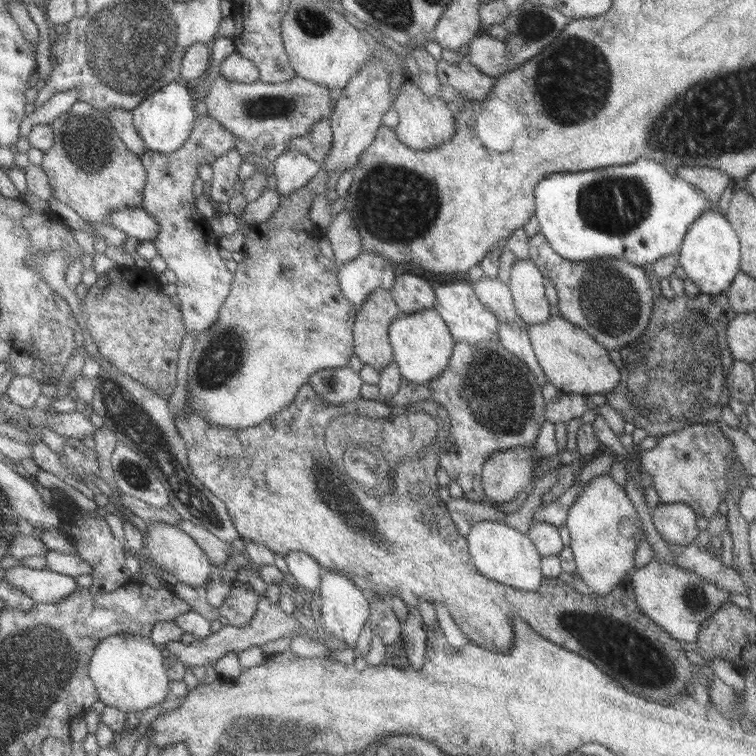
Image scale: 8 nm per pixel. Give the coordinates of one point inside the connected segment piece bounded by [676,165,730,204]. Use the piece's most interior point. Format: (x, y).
(711, 181)

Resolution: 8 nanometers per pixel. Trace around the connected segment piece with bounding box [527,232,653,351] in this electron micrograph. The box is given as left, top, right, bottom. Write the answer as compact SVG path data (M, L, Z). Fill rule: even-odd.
M539 232L528 237L527 248L529 250L528 259L539 269L544 280L549 280L555 288L557 306L554 312L566 322L583 330L583 333L591 337L604 350L619 350L645 331L653 308L653 291L649 287L649 279L643 268L633 266L623 259L577 261L573 266L573 262L555 254Z

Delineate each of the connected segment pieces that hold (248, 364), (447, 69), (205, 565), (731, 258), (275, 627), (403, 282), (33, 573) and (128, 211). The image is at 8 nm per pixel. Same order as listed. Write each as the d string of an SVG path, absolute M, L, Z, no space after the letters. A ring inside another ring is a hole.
M322 169L311 182L310 186L297 190L295 194L291 196L282 196L279 208L277 212L269 218L269 236L271 236L271 244L269 244L269 250L267 250L267 232L265 230L259 230L259 240L253 240L253 248L255 250L249 250L249 242L247 242L247 253L244 253L245 257L242 261L238 262L239 266L234 272L235 280L231 289L231 294L227 297L223 308L219 314L218 319L211 326L210 330L207 330L204 334L198 337L195 351L193 352L190 360L189 371L189 393L193 397L191 405L207 419L207 421L213 423L215 426L227 427L230 429L246 429L249 427L257 426L263 421L275 416L278 412L286 409L291 405L298 397L299 390L302 390L304 385L310 382L310 379L314 376L315 372L319 370L335 369L347 367L351 356L355 353L355 340L354 340L354 325L357 317L357 309L355 305L343 295L341 286L339 286L339 266L333 260L325 258L321 252L319 252L319 232L315 234L315 230L321 230L317 228L311 218L309 218L309 210L311 208L311 202L313 202L313 196L315 195L315 189L322 189L325 184L329 184L329 172Z
M462 56L457 63L450 64L443 59L436 60L439 86L448 84L456 96L463 96L465 101L481 101L493 86L494 78L479 72L469 60Z
M165 522L147 523L148 532L144 538L144 552L149 560L163 572L174 574L179 582L197 587L206 586L205 582L212 581L212 575L217 568L207 556L199 543L190 534L183 532L177 525L170 525Z
M705 210L687 228L678 250L677 262L699 293L723 293L739 271L740 246L735 231L721 212Z
M268 596L260 598L257 612L251 619L251 622L243 627L230 627L229 625L221 626L221 628L211 634L211 636L205 639L194 639L189 644L182 644L181 642L169 642L165 644L163 648L167 648L170 654L174 654L178 660L180 660L185 667L191 668L192 666L214 666L216 662L229 653L238 653L243 650L247 650L253 646L263 646L271 641L277 641L279 638L285 638L291 635L291 637L301 636L315 640L315 642L321 642L325 646L327 652L333 650L343 650L348 648L349 644L341 638L335 636L325 636L323 632L319 634L317 629L307 630L304 626L304 619L296 616L285 614L279 606L274 606Z
M397 275L389 291L402 313L414 314L423 309L433 308L433 290L419 276Z
M15 565L5 569L3 578L9 579L37 604L58 604L79 588L72 576L43 569Z
M142 206L115 209L113 213L109 213L107 225L122 230L128 236L134 236L140 242L157 239L157 233L161 231L161 226L155 222L155 218Z

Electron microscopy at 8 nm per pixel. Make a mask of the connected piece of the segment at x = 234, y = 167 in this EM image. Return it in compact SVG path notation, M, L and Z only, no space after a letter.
M235 149L217 158L211 165L213 177L210 182L210 199L213 203L229 202L231 196L237 191L235 183L239 180L237 174L241 170L243 158L241 153Z

